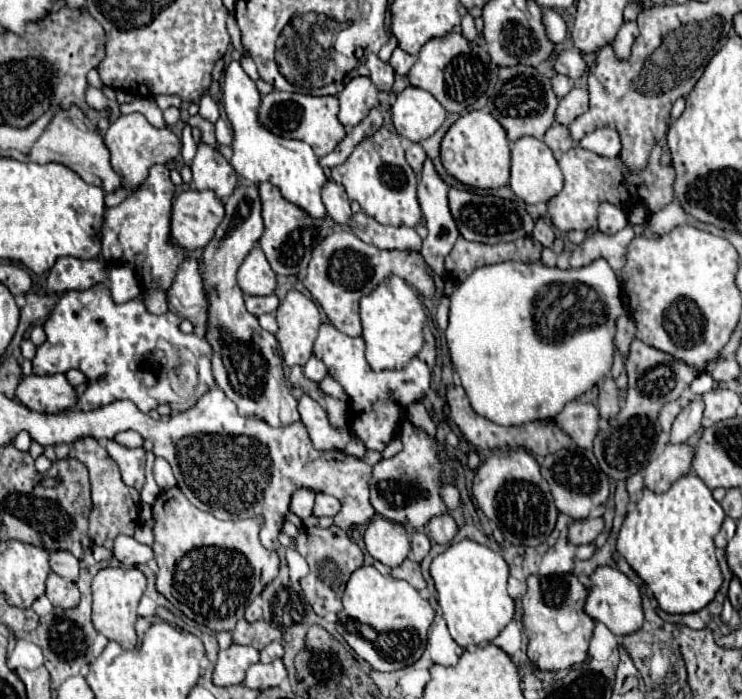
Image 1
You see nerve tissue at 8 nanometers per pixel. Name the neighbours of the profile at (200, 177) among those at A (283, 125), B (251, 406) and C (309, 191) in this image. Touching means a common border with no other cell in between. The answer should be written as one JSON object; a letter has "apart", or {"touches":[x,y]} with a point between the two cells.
{"A":"apart","B":{"touches":[232,191]},"C":{"touches":[234,169]}}

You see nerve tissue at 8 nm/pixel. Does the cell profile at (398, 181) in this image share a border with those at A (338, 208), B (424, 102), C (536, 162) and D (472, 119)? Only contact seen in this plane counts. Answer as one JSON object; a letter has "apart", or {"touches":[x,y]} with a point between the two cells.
{"A":{"touches":[342,185]},"B":{"touches":[398,134]},"C":"apart","D":"apart"}

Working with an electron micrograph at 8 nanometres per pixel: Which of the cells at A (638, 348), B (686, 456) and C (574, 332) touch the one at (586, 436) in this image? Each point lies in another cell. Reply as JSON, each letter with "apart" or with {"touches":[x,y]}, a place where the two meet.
{"A":{"touches":[594,439]},"B":"apart","C":{"touches":[565,405]}}

